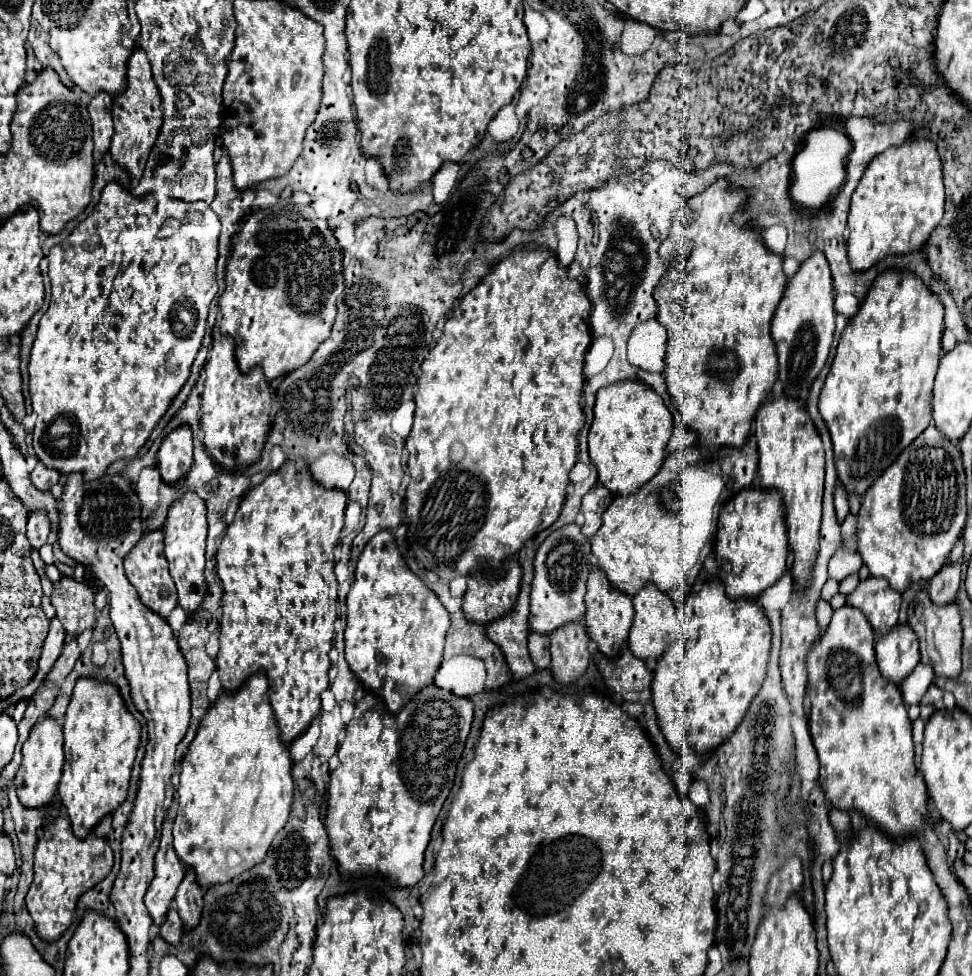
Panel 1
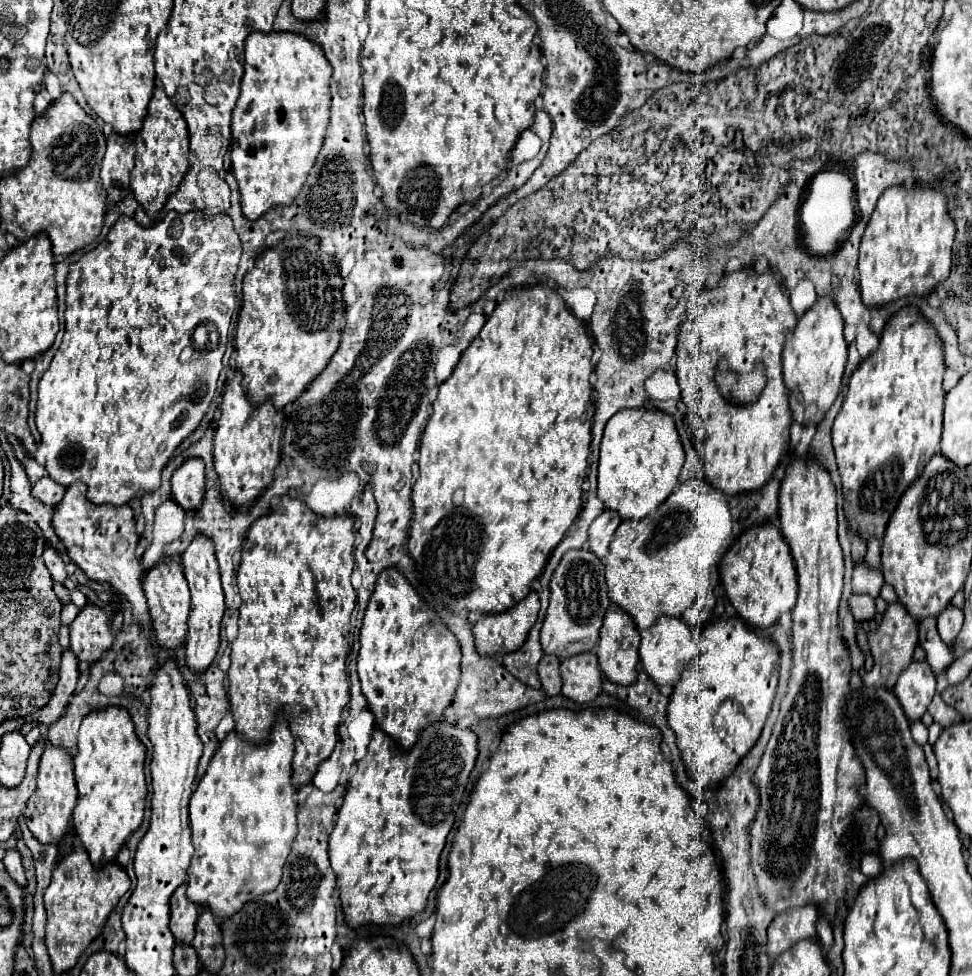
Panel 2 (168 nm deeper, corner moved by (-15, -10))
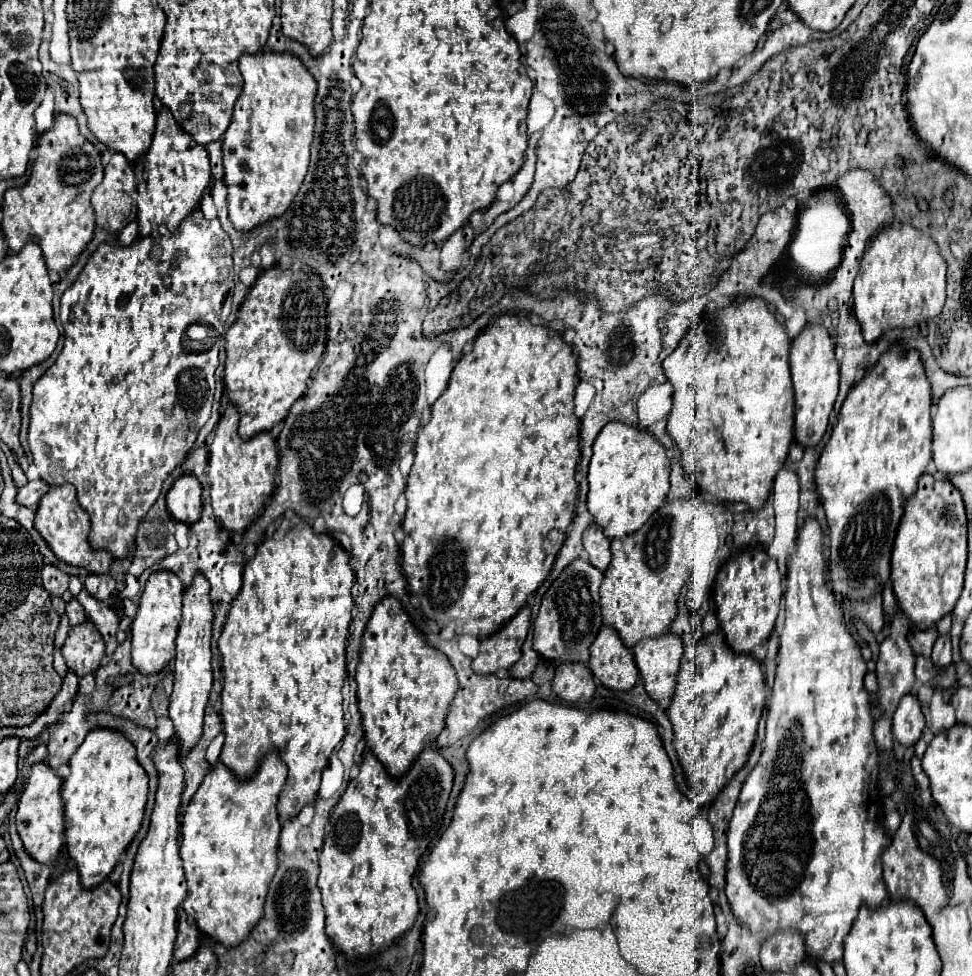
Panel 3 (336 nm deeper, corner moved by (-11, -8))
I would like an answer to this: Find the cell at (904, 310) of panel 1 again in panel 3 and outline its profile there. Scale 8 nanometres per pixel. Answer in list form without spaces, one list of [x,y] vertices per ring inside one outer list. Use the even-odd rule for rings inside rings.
[[[895,342],[869,370],[869,374],[851,386],[841,406],[833,434],[823,448],[815,470],[817,494],[825,506],[831,530],[829,584],[839,598],[869,598],[889,580],[891,546],[903,516],[905,500],[917,490],[917,480],[931,460],[931,406],[931,382],[927,382],[921,354],[915,348],[907,350],[903,342]]]

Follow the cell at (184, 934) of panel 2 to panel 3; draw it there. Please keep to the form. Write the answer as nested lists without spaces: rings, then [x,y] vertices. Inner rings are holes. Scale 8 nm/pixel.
[[[177,910],[177,938],[175,938],[175,960],[187,960],[199,946],[199,930],[187,920],[185,910]]]

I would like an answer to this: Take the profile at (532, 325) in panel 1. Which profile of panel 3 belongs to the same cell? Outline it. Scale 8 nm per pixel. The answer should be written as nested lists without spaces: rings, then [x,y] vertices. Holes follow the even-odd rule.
[[[505,312],[493,320],[491,326],[487,326],[471,346],[471,352],[463,354],[453,368],[451,380],[447,390],[437,398],[437,402],[431,406],[431,418],[429,422],[419,430],[417,442],[415,442],[415,462],[407,478],[407,512],[403,520],[403,544],[401,544],[401,568],[405,572],[405,578],[409,582],[411,592],[419,598],[421,608],[427,618],[437,620],[437,624],[443,628],[449,622],[455,622],[455,634],[475,634],[479,638],[485,638],[493,634],[503,622],[507,622],[511,616],[519,612],[521,606],[527,604],[527,598],[541,586],[541,582],[551,572],[551,566],[555,562],[555,556],[559,552],[559,544],[547,544],[545,534],[551,528],[559,528],[565,536],[567,526],[573,520],[575,500],[577,500],[577,482],[575,472],[579,464],[579,418],[575,416],[575,386],[577,386],[577,356],[573,352],[573,346],[563,340],[561,334],[553,334],[549,326],[533,324],[527,318],[519,318],[517,314]]]

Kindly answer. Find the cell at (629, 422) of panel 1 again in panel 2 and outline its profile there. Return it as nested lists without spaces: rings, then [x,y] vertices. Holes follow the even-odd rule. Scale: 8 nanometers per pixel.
[[[619,410],[605,426],[599,450],[597,496],[623,520],[643,520],[675,490],[683,468],[683,446],[673,418],[659,410]]]

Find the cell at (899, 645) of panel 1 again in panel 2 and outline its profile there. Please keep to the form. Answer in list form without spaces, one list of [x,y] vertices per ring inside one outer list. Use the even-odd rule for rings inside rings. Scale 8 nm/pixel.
[[[911,662],[903,676],[899,676],[893,692],[907,714],[907,720],[917,722],[927,712],[935,694],[935,674],[927,662]]]

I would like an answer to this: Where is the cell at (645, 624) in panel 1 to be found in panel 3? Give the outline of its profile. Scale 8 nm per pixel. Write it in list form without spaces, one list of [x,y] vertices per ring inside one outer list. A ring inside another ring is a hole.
[[[667,632],[659,638],[643,638],[633,646],[633,656],[647,694],[657,702],[671,698],[683,656],[681,636]]]

